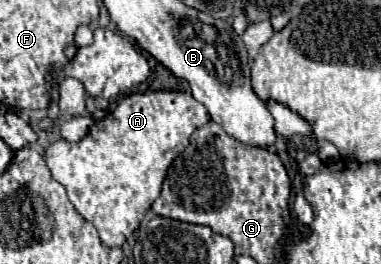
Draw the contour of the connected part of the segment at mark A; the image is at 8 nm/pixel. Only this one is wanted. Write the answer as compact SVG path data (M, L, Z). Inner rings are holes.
M144 92L124 96L118 106L104 118L94 120L94 126L78 142L58 140L46 150L46 164L52 178L64 184L74 208L96 226L102 242L106 246L122 246L126 238L138 228L144 214L150 210L156 196L160 196L160 186L164 182L166 170L172 160L184 152L192 132L210 120L204 104L196 102L190 92Z

